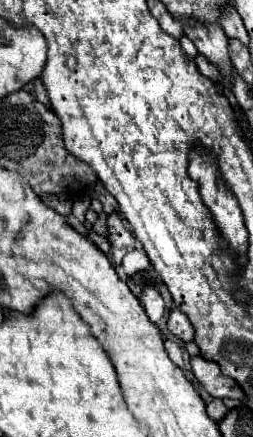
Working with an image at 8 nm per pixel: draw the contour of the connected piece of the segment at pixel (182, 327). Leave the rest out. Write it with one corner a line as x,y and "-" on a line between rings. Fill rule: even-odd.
170,310
168,318
168,330
182,342
192,342
194,340
194,328
190,326
187,316
184,316
180,310

